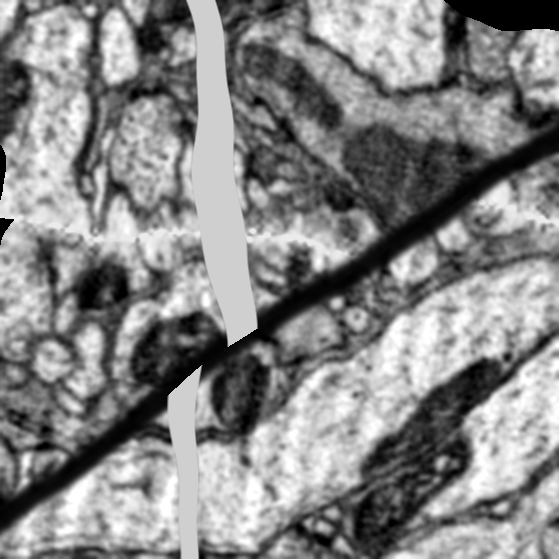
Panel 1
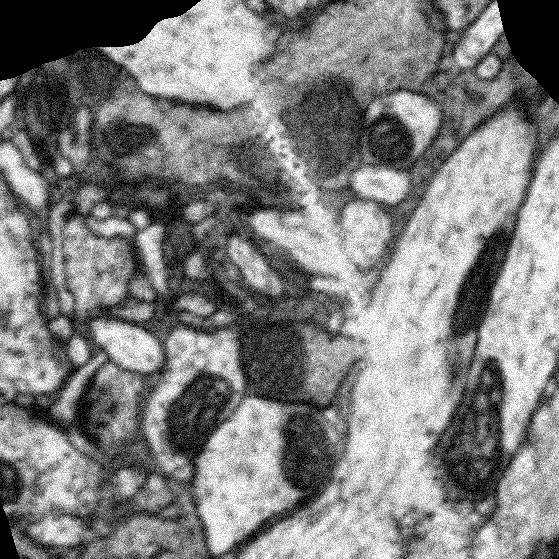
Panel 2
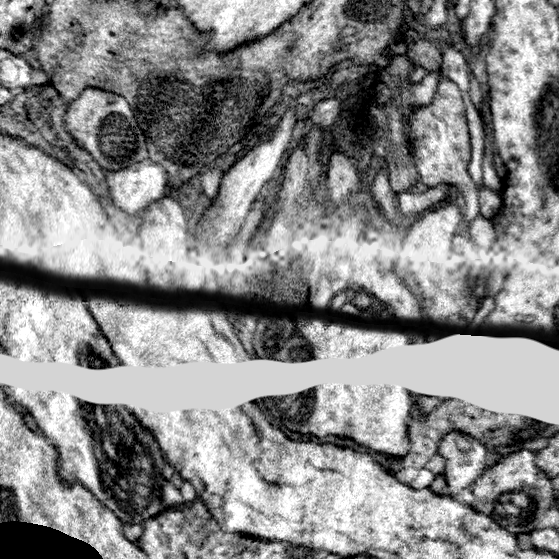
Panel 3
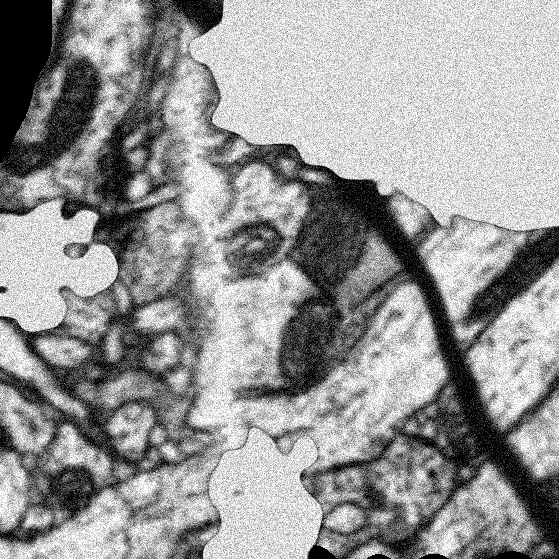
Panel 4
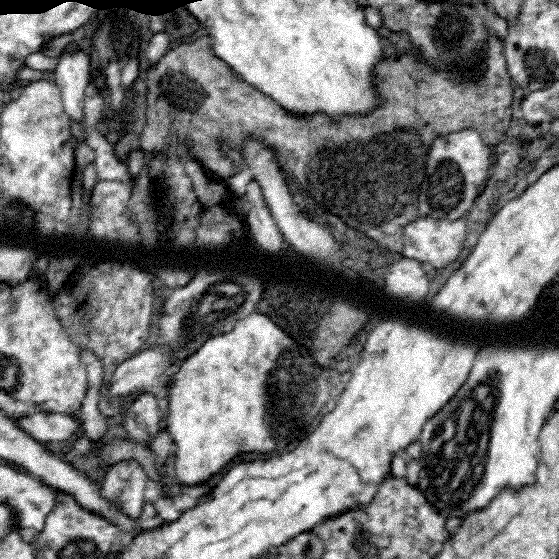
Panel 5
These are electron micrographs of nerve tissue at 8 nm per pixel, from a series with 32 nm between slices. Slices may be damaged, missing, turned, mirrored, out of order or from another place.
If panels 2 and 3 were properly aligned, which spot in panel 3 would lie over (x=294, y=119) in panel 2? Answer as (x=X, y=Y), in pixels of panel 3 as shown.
(x=196, y=95)

